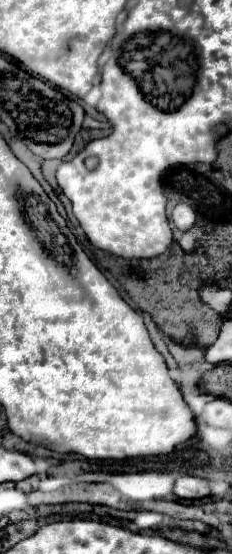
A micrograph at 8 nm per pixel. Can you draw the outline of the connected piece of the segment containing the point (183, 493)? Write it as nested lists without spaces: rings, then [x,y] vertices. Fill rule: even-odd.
[[[183,475],[175,481],[173,493],[181,499],[205,499],[211,495],[209,481],[205,477],[195,477],[195,475]]]

